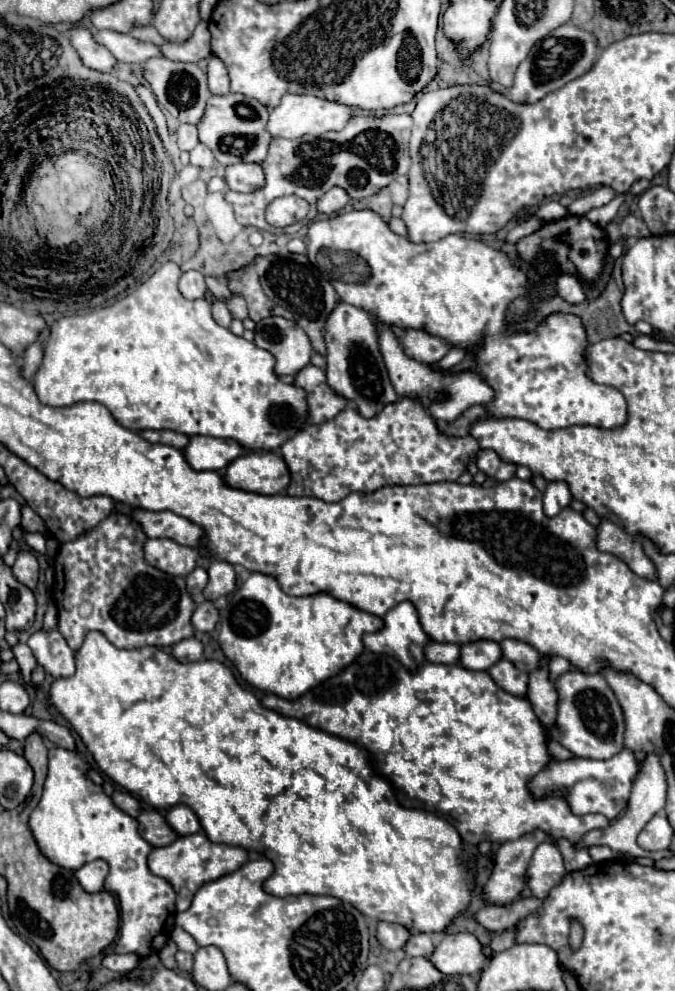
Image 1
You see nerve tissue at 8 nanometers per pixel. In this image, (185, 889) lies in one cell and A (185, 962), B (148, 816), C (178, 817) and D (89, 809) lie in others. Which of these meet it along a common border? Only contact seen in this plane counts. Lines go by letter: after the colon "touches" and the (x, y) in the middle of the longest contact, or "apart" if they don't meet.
A: apart
B: touches (167, 844)
C: touches (190, 833)
D: touches (163, 879)

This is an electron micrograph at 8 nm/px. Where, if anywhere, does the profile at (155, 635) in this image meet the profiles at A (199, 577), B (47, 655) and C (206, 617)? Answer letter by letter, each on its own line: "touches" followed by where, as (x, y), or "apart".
A: touches (188, 591)
B: touches (65, 640)
C: touches (191, 618)

